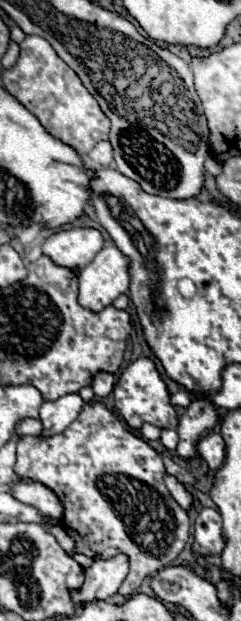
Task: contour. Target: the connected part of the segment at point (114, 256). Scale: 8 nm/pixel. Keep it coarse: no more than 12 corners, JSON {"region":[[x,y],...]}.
{"region":[[115,246],[79,272],[79,304],[99,312],[129,290],[129,258]]}

